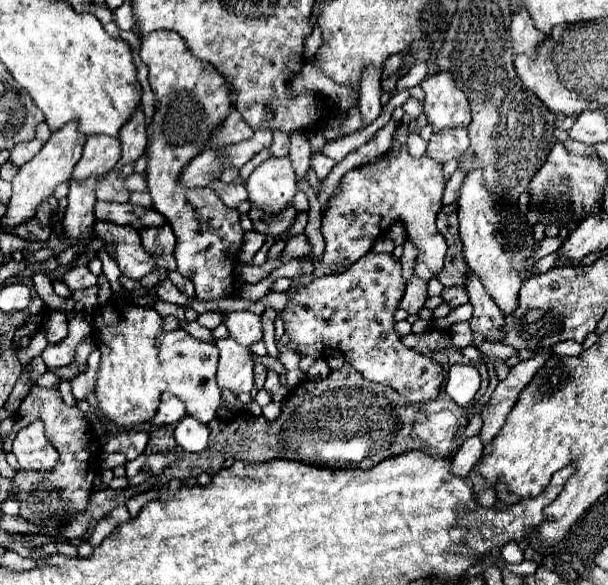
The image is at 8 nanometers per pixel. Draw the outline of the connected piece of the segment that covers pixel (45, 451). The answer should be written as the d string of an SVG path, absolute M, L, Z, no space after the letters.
M39 419L17 433L12 453L16 456L19 467L25 470L47 471L59 461L59 453L47 441L43 421Z

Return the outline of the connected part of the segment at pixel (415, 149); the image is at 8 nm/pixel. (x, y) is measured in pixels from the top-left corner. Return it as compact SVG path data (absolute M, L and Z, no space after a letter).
M413 131L407 133L407 151L413 155L413 157L423 157L425 155L425 147L427 143Z

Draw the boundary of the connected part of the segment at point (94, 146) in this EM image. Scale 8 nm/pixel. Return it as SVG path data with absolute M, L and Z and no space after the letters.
M91 135L83 147L83 157L73 169L75 181L85 181L89 177L103 177L119 161L119 139L107 135Z

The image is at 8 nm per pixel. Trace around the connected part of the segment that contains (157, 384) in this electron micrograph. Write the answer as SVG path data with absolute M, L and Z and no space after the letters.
M115 303L95 311L93 337L101 351L101 363L95 375L95 397L99 411L117 427L133 429L135 425L151 421L165 391L181 397L187 413L201 423L217 417L223 395L215 381L219 351L213 343L197 341L185 329L163 331L157 311L131 303Z

